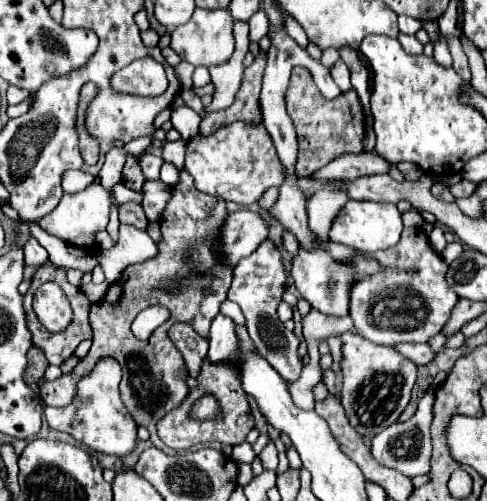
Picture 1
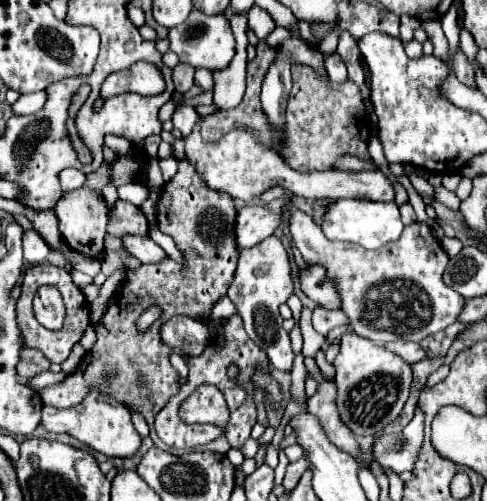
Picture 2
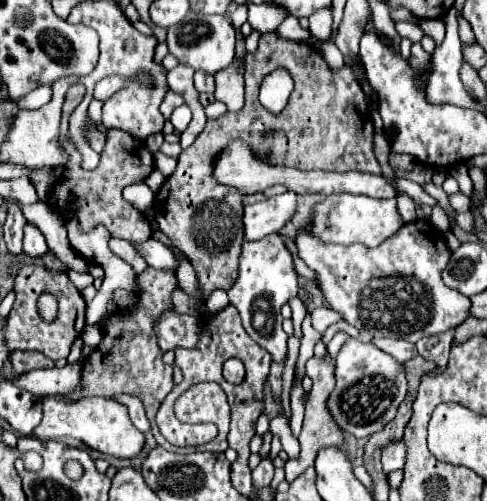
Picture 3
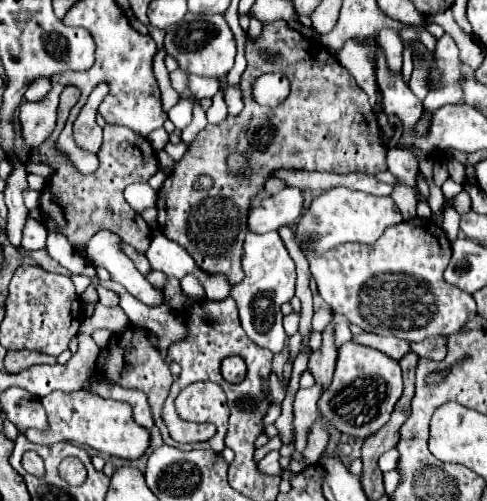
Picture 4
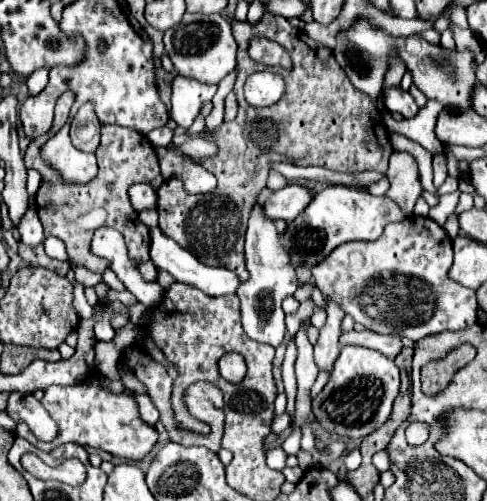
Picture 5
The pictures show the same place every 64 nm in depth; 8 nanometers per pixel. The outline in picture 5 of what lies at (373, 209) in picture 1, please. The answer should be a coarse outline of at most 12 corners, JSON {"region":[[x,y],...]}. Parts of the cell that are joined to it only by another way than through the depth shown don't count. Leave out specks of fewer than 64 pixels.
{"region":[[328,186],[280,234],[294,270],[404,218],[386,196]]}

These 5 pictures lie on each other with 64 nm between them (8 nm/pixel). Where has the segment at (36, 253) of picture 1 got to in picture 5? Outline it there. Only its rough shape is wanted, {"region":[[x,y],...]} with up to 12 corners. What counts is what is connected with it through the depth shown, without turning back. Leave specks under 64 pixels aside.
{"region":[[28,208],[18,224],[20,242],[44,242],[36,208]]}

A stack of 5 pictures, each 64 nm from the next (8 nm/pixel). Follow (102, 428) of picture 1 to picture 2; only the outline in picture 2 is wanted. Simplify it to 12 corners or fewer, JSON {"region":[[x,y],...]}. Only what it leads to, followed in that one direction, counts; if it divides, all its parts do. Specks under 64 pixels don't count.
{"region":[[89,392],[78,408],[44,406],[42,426],[130,458],[142,436],[128,408]]}

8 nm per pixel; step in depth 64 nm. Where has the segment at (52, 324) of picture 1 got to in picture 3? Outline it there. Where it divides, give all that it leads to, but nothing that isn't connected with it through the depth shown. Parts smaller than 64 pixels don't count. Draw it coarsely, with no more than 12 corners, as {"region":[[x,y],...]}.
{"region":[[50,294],[40,296],[38,310],[44,320],[56,316],[56,300]]}

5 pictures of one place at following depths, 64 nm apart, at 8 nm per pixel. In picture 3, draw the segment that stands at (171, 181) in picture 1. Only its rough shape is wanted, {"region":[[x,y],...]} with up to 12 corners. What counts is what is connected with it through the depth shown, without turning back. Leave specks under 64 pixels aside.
{"region":[[154,154],[154,166],[166,178],[177,166],[177,159]]}

